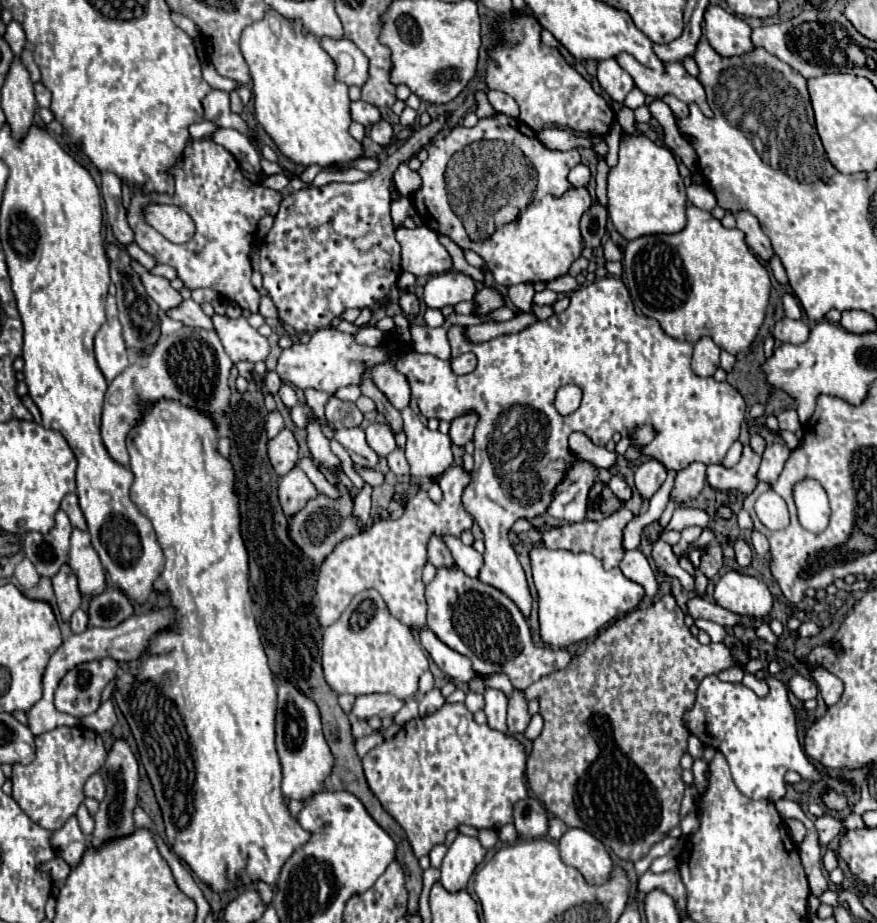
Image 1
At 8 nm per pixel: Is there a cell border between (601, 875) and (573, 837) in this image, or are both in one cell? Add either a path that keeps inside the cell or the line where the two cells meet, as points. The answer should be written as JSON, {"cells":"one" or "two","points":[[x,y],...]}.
{"cells":"one","points":[[598,865]]}

